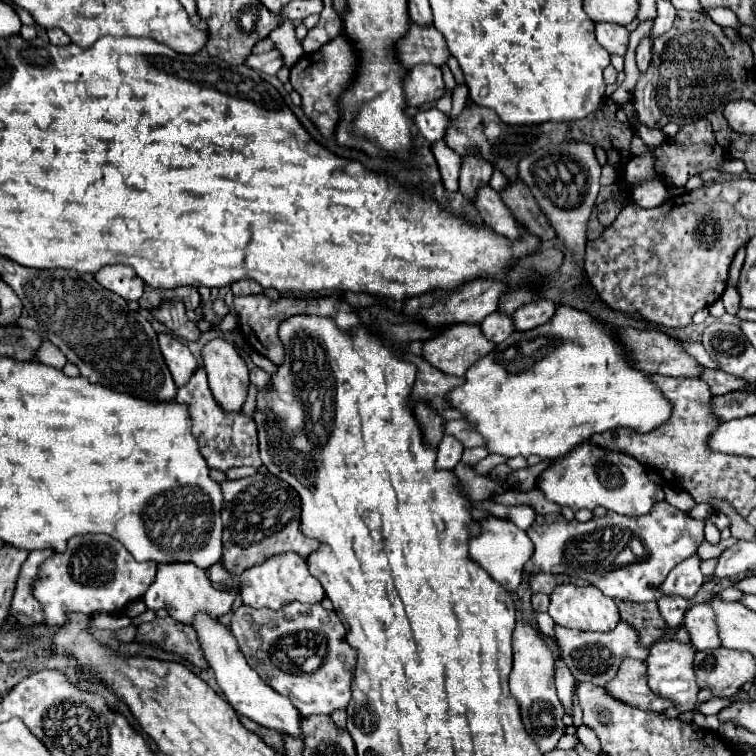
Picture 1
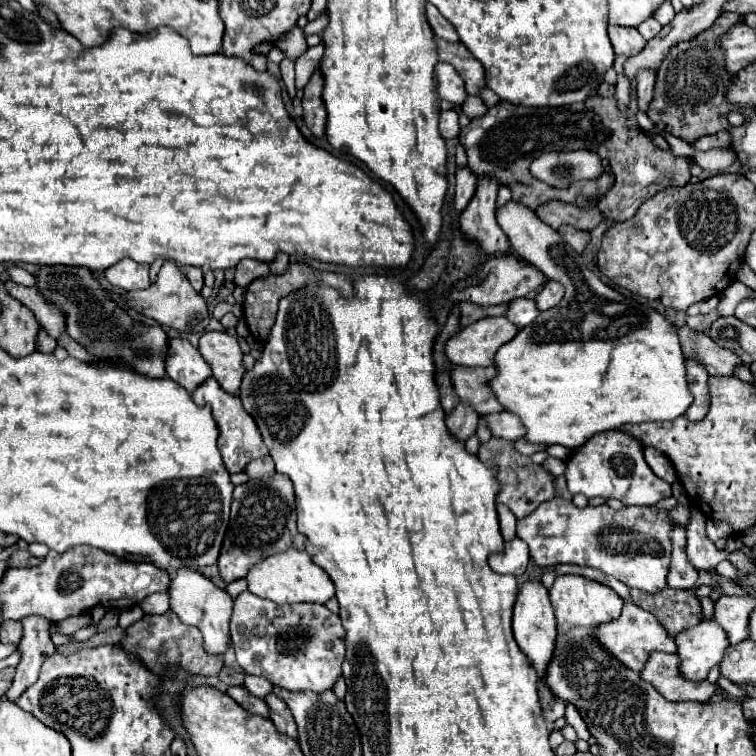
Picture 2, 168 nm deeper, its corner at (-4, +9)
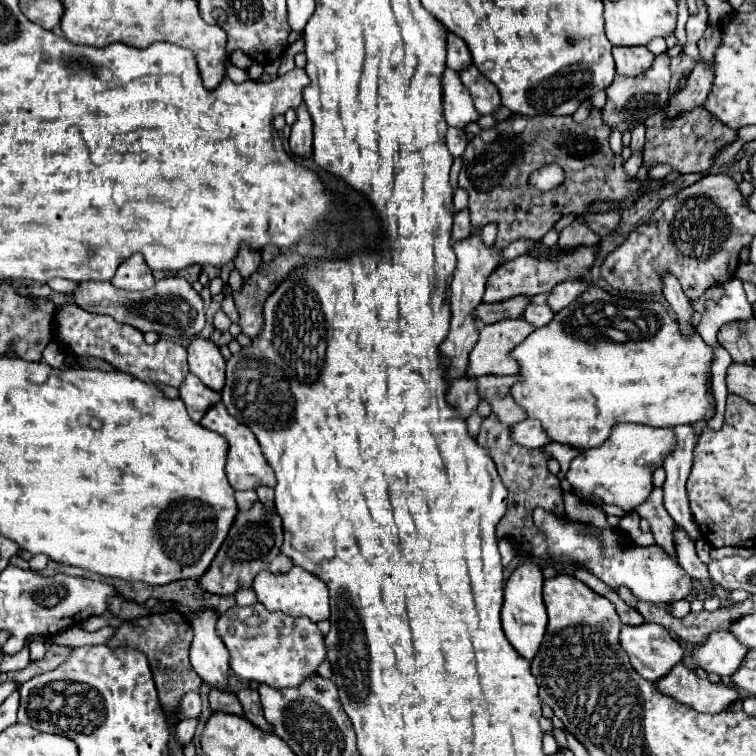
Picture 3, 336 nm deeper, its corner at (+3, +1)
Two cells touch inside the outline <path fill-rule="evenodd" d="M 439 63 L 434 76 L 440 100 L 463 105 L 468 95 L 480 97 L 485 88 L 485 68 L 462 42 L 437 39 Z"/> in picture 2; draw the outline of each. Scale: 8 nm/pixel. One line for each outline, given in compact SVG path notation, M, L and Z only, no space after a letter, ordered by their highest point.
M437 39L440 62L448 62L463 77L468 95L480 97L485 88L485 68L462 42L451 43Z
M439 62L435 66L434 76L440 100L451 102L454 106L463 105L468 97L463 77L448 62Z

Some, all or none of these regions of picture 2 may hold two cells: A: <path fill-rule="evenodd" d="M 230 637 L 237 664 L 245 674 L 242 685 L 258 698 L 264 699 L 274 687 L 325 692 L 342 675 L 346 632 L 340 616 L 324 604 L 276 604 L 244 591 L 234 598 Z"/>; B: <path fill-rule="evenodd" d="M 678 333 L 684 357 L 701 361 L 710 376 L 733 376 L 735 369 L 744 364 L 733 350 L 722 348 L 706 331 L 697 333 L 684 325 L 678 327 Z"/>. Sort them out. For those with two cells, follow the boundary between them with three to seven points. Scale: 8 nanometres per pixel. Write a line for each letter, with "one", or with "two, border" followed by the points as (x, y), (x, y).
A: two, border (245, 675), (262, 675), (274, 686)
B: one

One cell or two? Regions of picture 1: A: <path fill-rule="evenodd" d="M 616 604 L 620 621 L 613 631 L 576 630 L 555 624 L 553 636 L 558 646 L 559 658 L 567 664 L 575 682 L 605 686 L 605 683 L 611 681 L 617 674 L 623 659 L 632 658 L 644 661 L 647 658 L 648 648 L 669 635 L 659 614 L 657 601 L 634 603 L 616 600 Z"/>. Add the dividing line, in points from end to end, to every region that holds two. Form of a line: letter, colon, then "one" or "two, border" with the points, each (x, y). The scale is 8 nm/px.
A: two, border (620, 621), (626, 622), (637, 634), (638, 642), (647, 648)

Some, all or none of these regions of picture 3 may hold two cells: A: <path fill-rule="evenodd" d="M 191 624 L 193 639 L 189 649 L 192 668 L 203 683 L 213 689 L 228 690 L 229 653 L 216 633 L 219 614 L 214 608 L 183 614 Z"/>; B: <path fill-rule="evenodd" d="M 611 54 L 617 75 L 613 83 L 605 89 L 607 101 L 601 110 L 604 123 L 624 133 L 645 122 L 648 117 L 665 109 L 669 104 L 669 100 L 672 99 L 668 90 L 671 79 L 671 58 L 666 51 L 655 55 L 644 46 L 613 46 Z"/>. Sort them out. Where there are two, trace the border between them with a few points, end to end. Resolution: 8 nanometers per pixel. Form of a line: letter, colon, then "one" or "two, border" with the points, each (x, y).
A: one
B: two, border (655, 55), (651, 64), (644, 71), (633, 76), (617, 74)

